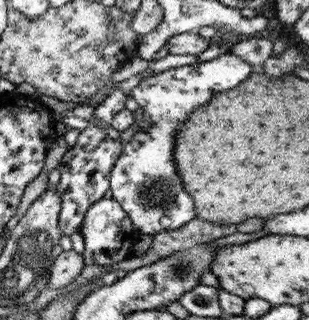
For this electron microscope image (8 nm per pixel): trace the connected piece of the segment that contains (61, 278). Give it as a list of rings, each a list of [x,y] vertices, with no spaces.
[[[74,249],[62,251],[52,263],[48,283],[52,288],[64,288],[65,285],[81,276],[84,267],[83,254]]]

